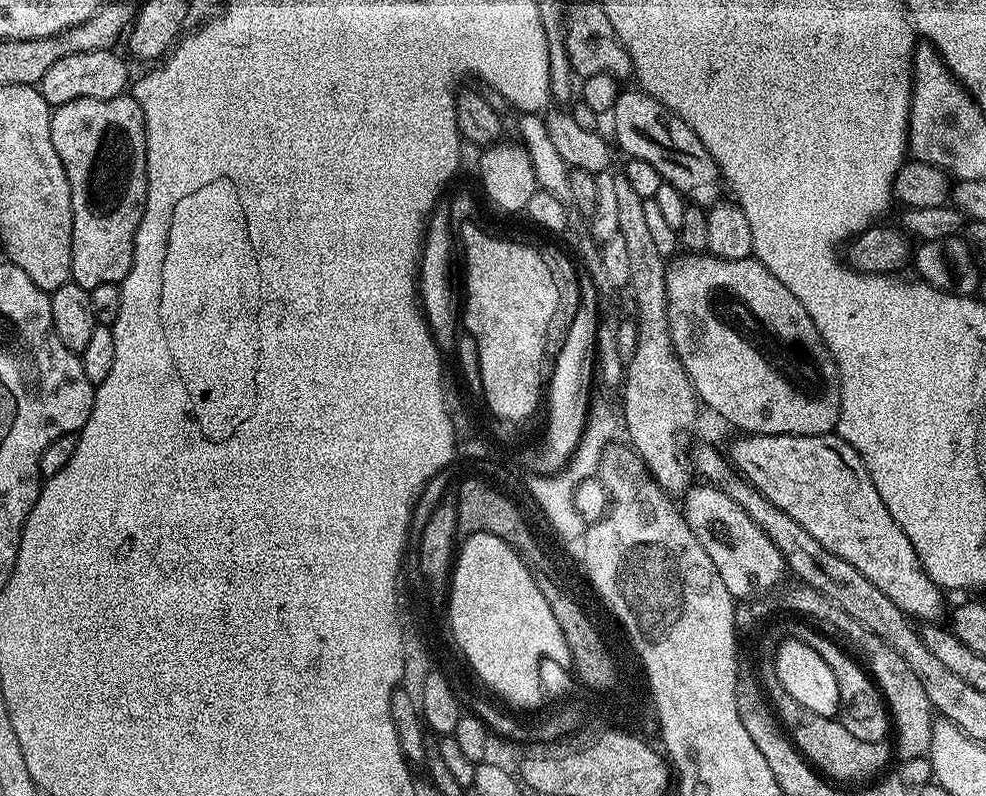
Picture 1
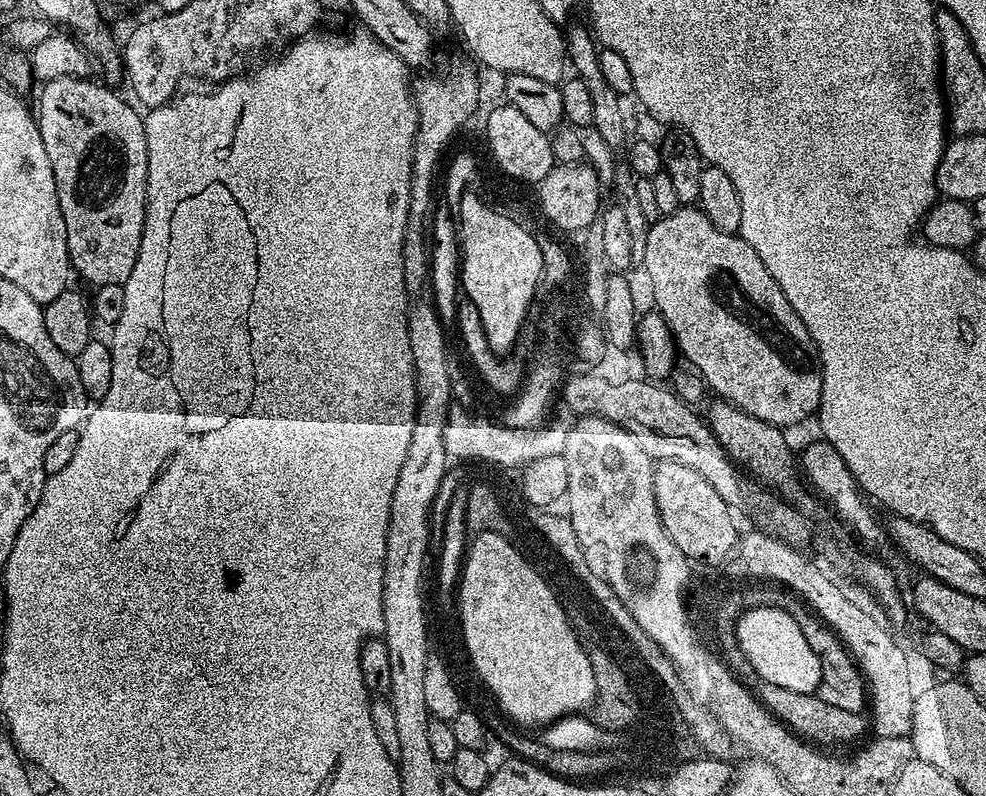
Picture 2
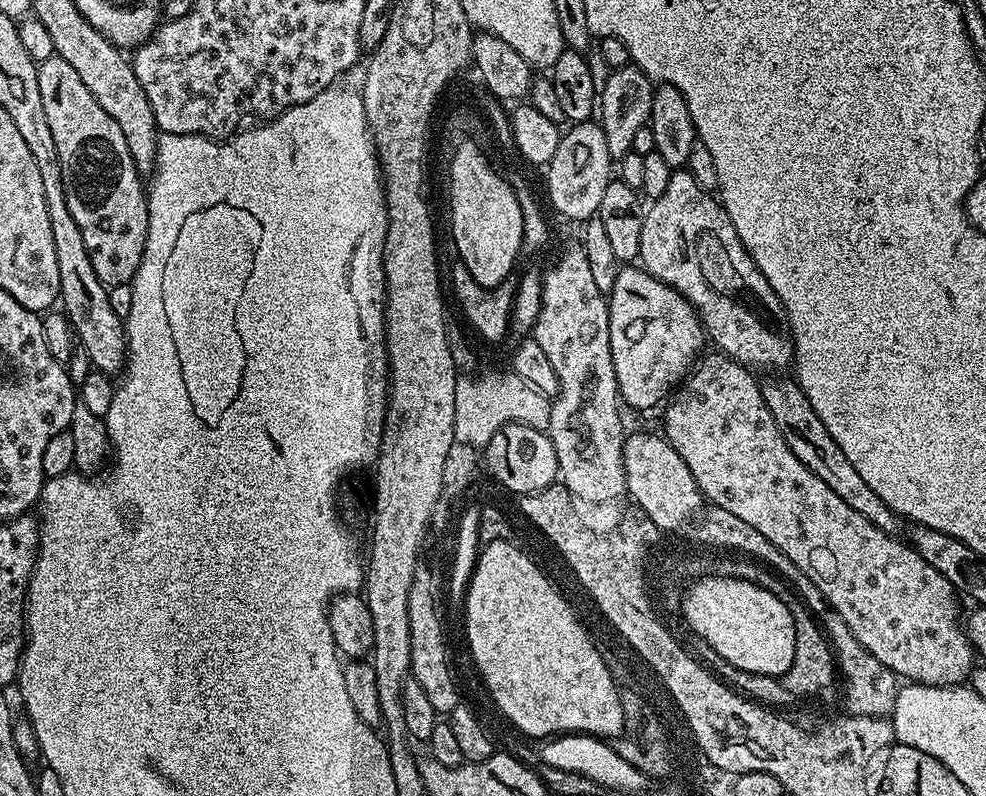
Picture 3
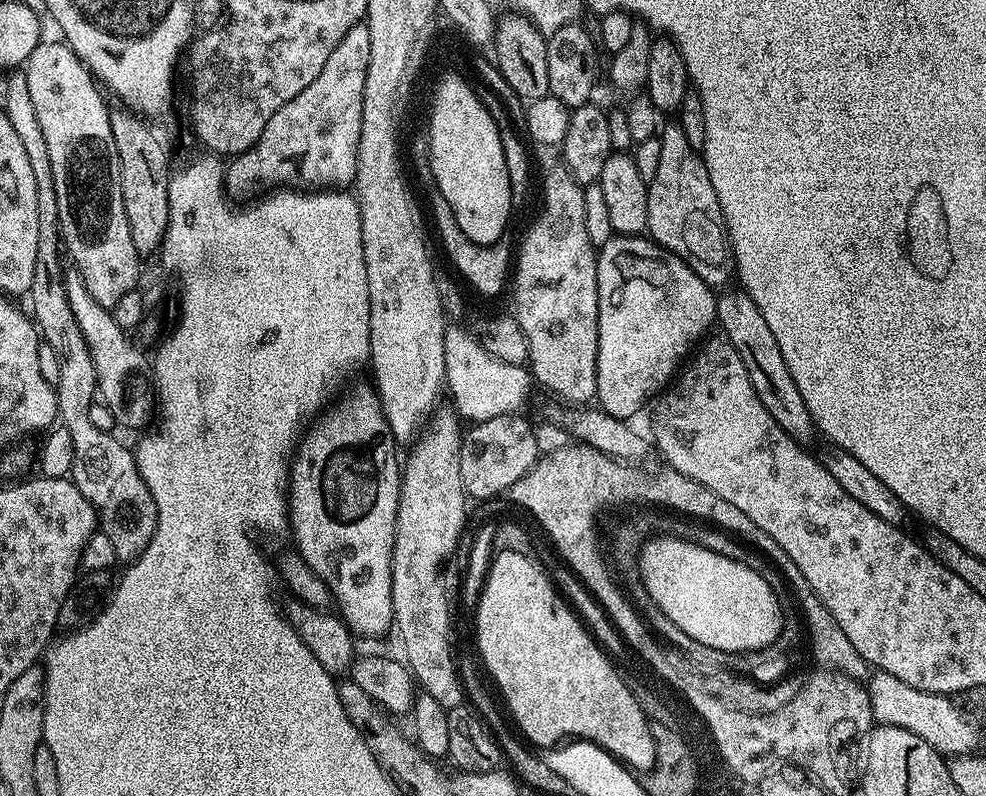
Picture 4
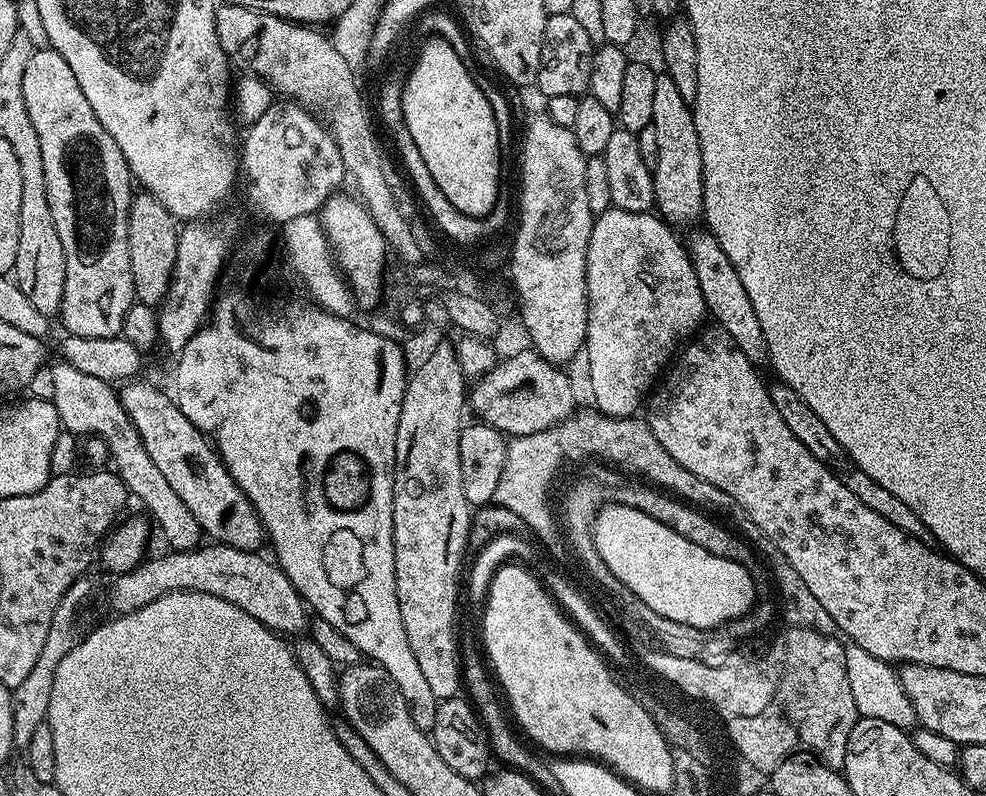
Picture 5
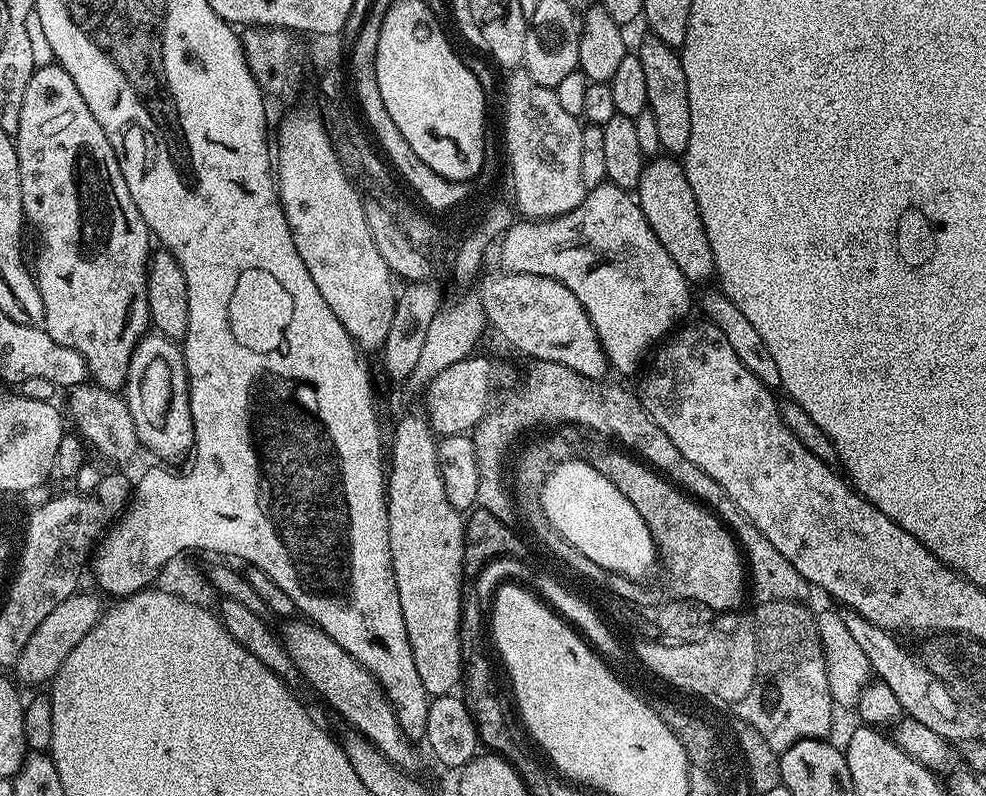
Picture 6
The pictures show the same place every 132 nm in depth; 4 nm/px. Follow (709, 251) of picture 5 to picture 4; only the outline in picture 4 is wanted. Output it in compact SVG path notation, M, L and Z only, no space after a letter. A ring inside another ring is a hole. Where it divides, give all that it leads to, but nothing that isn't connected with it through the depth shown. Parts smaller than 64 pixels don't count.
M736 290L733 296L721 295L717 299L716 324L724 331L721 332L723 339L728 340L734 350L738 350L738 358L742 358L746 374L750 374L750 382L754 382L758 398L762 398L762 406L770 410L770 418L774 418L774 422L786 430L790 439L801 446L808 446L818 429L812 422L810 410L806 410L806 402L802 402L802 394L798 394L798 386L794 386L794 378L790 378L790 369L782 358L782 350L778 350L778 341L747 292Z

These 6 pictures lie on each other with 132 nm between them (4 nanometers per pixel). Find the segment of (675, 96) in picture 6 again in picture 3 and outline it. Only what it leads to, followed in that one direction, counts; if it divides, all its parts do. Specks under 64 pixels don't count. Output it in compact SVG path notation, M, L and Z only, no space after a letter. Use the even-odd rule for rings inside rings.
M686 170L673 171L669 184L666 185L666 191L663 192L662 198L651 201L650 207L644 212L644 221L642 222L642 246L640 247L639 263L644 271L651 274L654 278L658 278L664 284L670 285L674 290L678 290L692 304L692 309L700 316L700 322L704 326L704 330L709 341L712 340L717 344L719 351L725 356L729 356L732 360L737 360L739 364L744 365L749 370L757 370L768 372L764 374L780 374L784 367L793 363L796 355L796 347L792 341L792 327L788 324L788 316L784 313L782 302L778 298L778 294L774 294L774 290L770 286L770 282L766 282L766 278L762 274L762 270L758 270L758 266L754 266L754 258L750 258L750 254L746 254L746 246L742 246L742 242L738 238L738 230L734 230L734 226L730 222L730 218L726 214L724 205L713 193L702 190L702 186L698 186L698 182L694 182L694 178Z

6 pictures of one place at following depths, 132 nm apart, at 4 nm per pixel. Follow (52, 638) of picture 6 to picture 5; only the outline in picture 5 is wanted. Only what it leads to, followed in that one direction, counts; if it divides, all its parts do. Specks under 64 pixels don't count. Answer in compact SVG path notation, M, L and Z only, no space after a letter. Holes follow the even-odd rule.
M205 543L192 551L168 550L165 556L145 559L134 570L123 573L112 588L108 600L113 613L133 612L142 606L150 606L158 598L171 592L205 592L214 594L226 602L234 602L238 610L246 610L250 618L258 618L273 633L295 638L310 624L310 609L298 594L298 590L286 578L280 565L268 560L260 552L238 550L234 546Z

